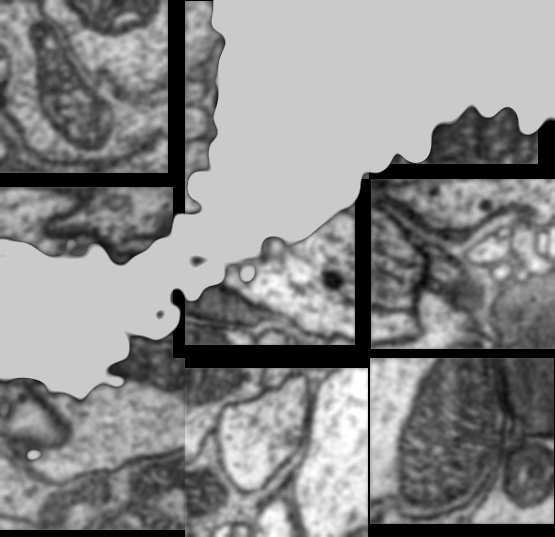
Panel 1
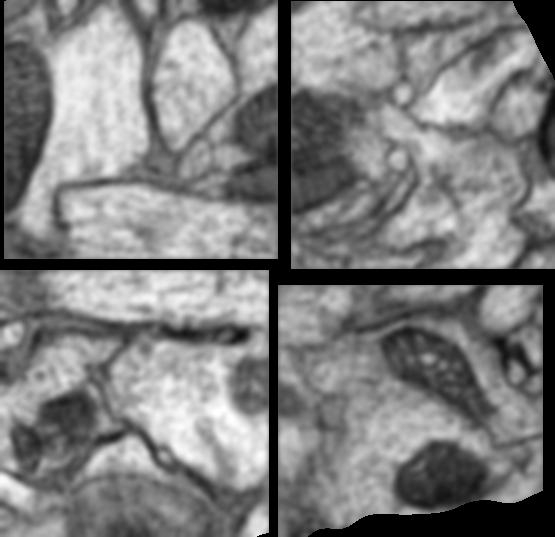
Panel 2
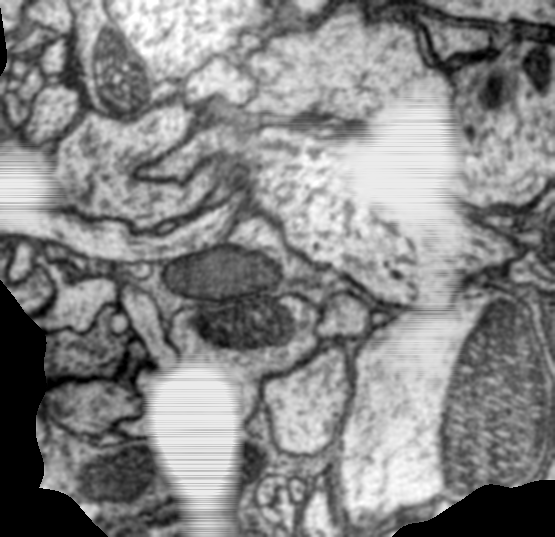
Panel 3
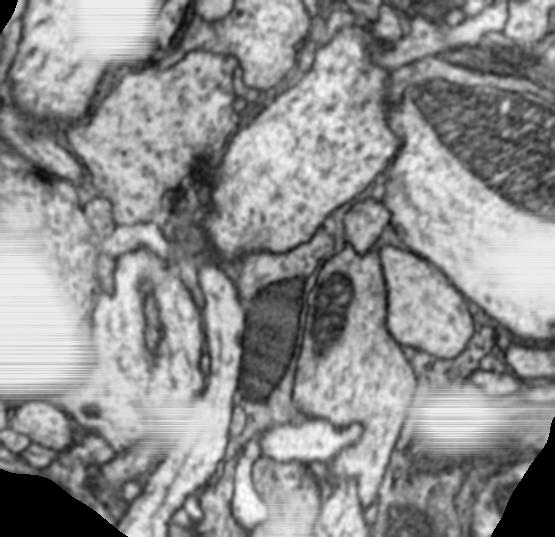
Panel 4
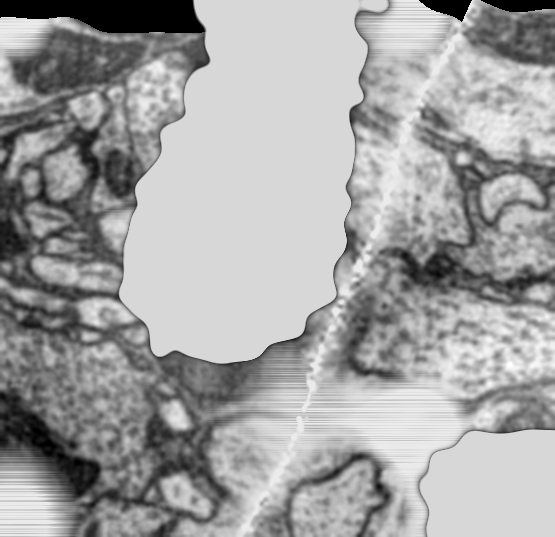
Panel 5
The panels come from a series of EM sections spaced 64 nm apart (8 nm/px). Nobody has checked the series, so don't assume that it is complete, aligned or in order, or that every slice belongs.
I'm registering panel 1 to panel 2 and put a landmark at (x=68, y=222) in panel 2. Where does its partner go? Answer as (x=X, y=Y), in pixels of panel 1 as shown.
(x=410, y=314)

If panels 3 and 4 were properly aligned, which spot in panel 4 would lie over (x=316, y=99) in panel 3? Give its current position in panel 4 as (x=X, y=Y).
(x=149, y=185)

